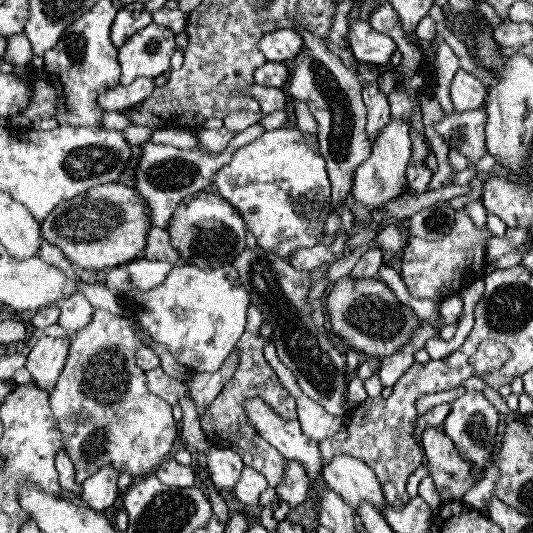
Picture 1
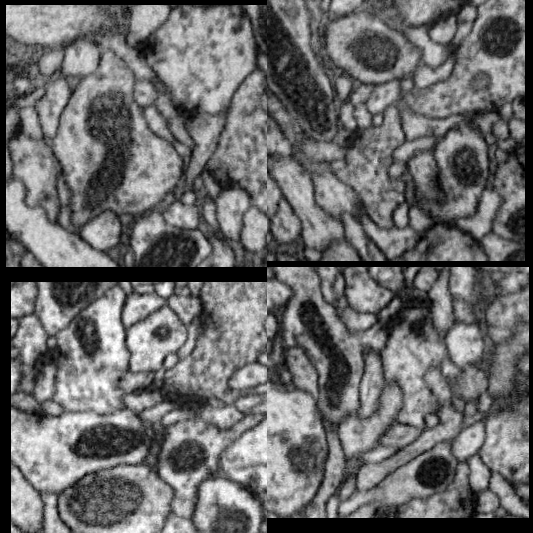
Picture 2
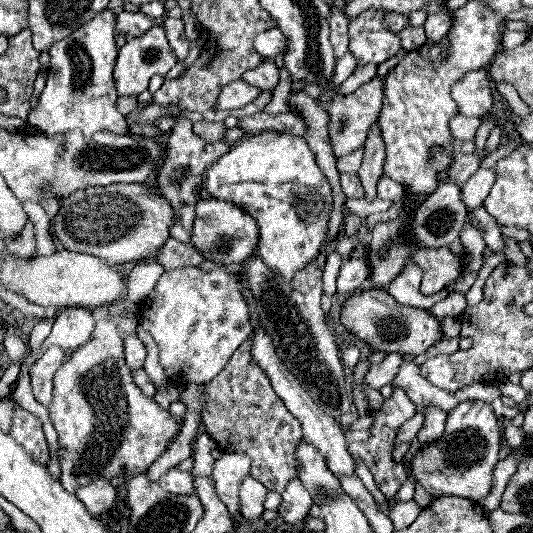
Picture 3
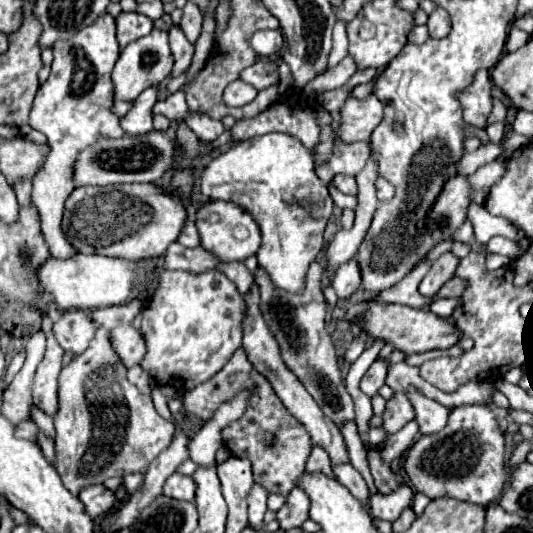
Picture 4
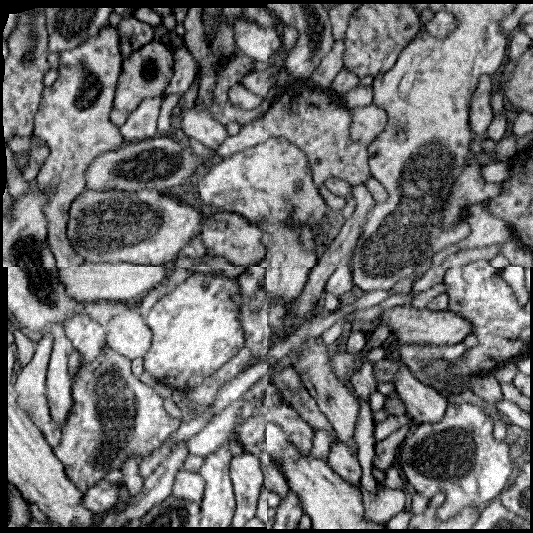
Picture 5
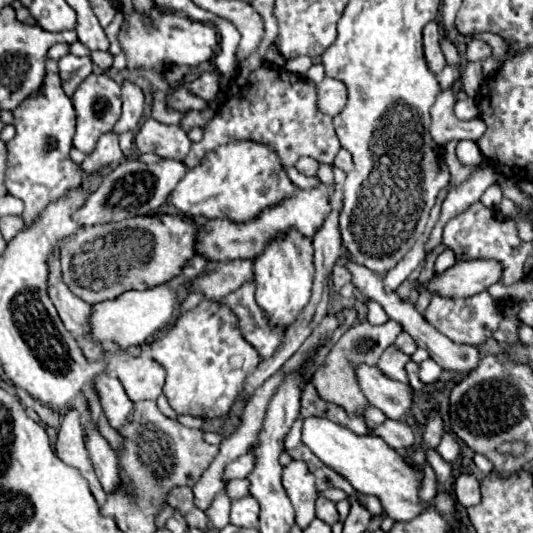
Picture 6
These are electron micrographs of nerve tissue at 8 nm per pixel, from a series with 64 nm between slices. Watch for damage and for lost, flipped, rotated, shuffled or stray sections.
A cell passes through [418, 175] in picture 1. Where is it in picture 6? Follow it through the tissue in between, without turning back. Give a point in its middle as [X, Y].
[344, 160]

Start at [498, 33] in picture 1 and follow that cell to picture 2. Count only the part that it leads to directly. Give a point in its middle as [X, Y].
[514, 283]

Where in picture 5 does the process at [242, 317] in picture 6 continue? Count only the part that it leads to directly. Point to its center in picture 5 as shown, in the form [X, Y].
[263, 333]

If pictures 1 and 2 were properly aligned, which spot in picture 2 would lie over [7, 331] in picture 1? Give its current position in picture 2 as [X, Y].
[13, 69]

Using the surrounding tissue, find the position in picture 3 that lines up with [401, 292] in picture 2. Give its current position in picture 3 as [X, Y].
[406, 41]

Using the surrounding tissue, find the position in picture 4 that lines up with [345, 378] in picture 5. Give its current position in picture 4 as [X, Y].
[348, 382]

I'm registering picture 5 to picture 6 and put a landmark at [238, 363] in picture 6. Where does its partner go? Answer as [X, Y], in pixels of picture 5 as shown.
[220, 346]

